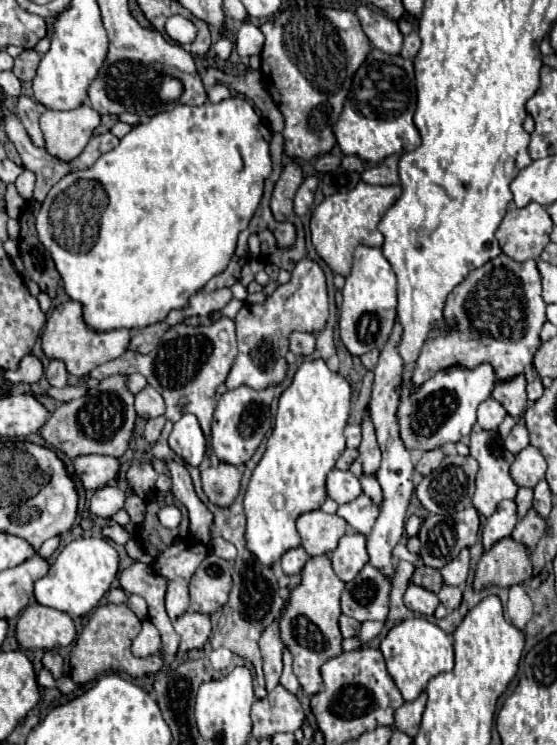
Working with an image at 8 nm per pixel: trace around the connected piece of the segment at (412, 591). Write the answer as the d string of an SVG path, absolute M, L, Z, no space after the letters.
M409 585L409 589L405 591L405 605L411 611L423 613L427 617L431 617L439 605L439 599L433 591L427 591L425 587L419 585Z

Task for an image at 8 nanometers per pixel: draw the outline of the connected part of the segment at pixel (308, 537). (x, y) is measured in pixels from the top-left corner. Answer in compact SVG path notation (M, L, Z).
M315 509L297 517L297 531L301 535L303 549L311 557L323 555L337 547L339 537L347 531L347 521L339 515L329 515L321 509Z

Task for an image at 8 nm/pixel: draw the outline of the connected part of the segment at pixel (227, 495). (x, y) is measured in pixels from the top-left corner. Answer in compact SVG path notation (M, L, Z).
M213 453L209 457L209 465L201 471L203 491L215 505L231 505L239 493L241 485L241 469L229 463L219 461Z

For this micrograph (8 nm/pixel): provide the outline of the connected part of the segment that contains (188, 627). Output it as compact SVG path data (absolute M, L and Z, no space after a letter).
M197 611L183 613L181 617L177 617L173 621L173 627L181 637L178 648L180 654L197 649L197 647L203 647L203 643L209 639L209 633L211 633L209 615L203 615Z

